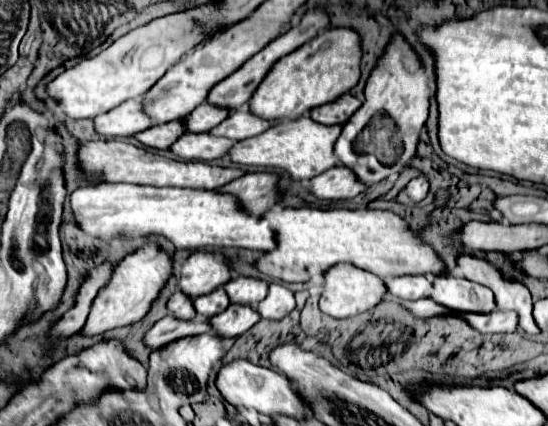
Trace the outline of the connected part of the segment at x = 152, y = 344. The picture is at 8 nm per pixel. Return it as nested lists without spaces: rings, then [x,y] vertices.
[[[166,315],[144,335],[144,345],[154,351],[176,339],[202,335],[202,333],[210,333],[210,331],[212,331],[212,327],[206,323],[206,319],[180,321],[180,319],[172,319],[172,315]]]

